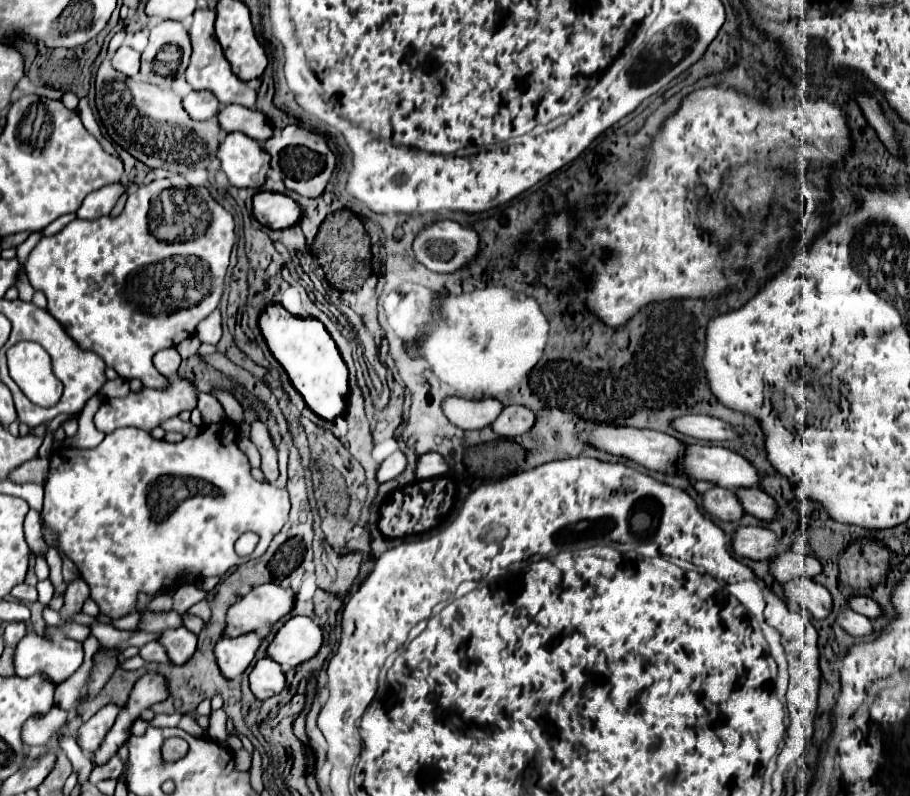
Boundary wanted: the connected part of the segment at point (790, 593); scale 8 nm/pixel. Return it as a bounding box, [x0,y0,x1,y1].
[783,577,833,619]

